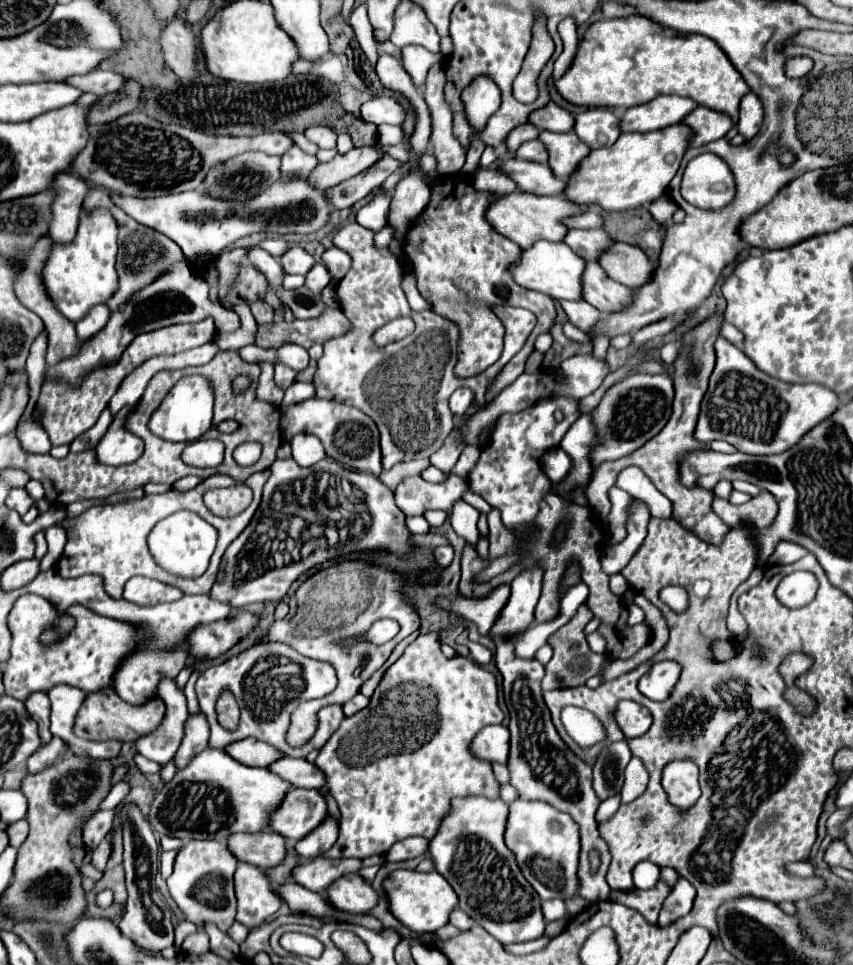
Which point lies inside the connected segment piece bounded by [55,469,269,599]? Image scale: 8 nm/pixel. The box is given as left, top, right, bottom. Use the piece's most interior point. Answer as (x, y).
(111, 541)

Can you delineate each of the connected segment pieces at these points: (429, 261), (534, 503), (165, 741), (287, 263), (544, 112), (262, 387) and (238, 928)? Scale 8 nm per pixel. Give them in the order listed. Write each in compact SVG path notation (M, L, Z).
M455 173L443 179L431 181L431 201L423 211L421 223L413 225L405 235L405 253L413 263L413 273L417 277L417 285L421 295L433 305L433 311L439 313L459 327L461 341L459 341L459 361L455 365L455 373L459 377L471 377L481 373L491 363L495 363L503 351L503 325L495 319L491 307L493 305L509 305L509 307L523 307L537 315L537 325L527 337L523 349L497 373L485 393L487 407L509 383L513 383L525 367L525 359L533 351L535 337L551 329L555 319L555 305L553 299L545 293L531 291L519 287L507 267L515 261L521 253L521 247L511 239L497 235L493 227L485 221L485 209L491 201L491 193L475 191L471 179Z
M545 399L537 405L527 407L519 413L505 413L497 421L497 429L491 441L481 449L481 457L469 475L471 489L479 493L491 507L501 509L503 525L515 533L515 551L503 555L501 559L491 559L483 571L479 571L473 583L487 583L493 577L515 567L527 553L527 547L539 533L535 517L539 513L539 501L551 491L551 481L539 467L539 457L557 447L565 431L579 417L577 401L571 399Z
M161 677L159 697L167 705L165 719L155 731L137 739L135 747L137 747L137 753L141 753L143 757L147 757L159 765L165 765L169 759L175 757L175 753L179 749L179 743L183 739L183 723L189 713L187 713L185 693L177 687L175 679Z
M293 245L293 247L287 249L287 253L283 253L279 257L279 263L281 263L285 273L301 273L301 275L305 275L313 267L315 261L313 261L313 257L309 253L305 253L305 249Z
M549 101L545 107L533 111L533 115L529 115L529 121L537 129L547 129L547 131L557 131L557 133L571 131L575 123L573 115L565 111L563 107L559 107L555 101Z
M259 361L259 367L261 367L261 375L259 375L259 381L257 381L257 389L255 389L255 395L257 399L263 399L263 401L269 401L273 403L275 407L281 405L281 399L283 399L283 389L275 385L273 381L273 365L267 363L267 361Z
M235 921L235 923L233 923L233 925L230 927L227 934L235 942L241 943L247 938L249 930L244 925L241 925L241 923L238 921Z

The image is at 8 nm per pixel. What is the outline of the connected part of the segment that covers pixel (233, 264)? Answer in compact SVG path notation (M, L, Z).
M233 249L231 253L223 253L215 265L217 265L217 271L219 271L219 297L223 297L235 277L235 269L237 269L237 263L241 263L245 259L245 249Z

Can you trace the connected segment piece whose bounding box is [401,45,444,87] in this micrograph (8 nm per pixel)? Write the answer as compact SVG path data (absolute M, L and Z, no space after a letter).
M407 45L401 49L401 61L405 71L411 75L413 83L417 87L425 85L425 79L429 69L443 59L443 55L433 54L424 47L417 45Z

